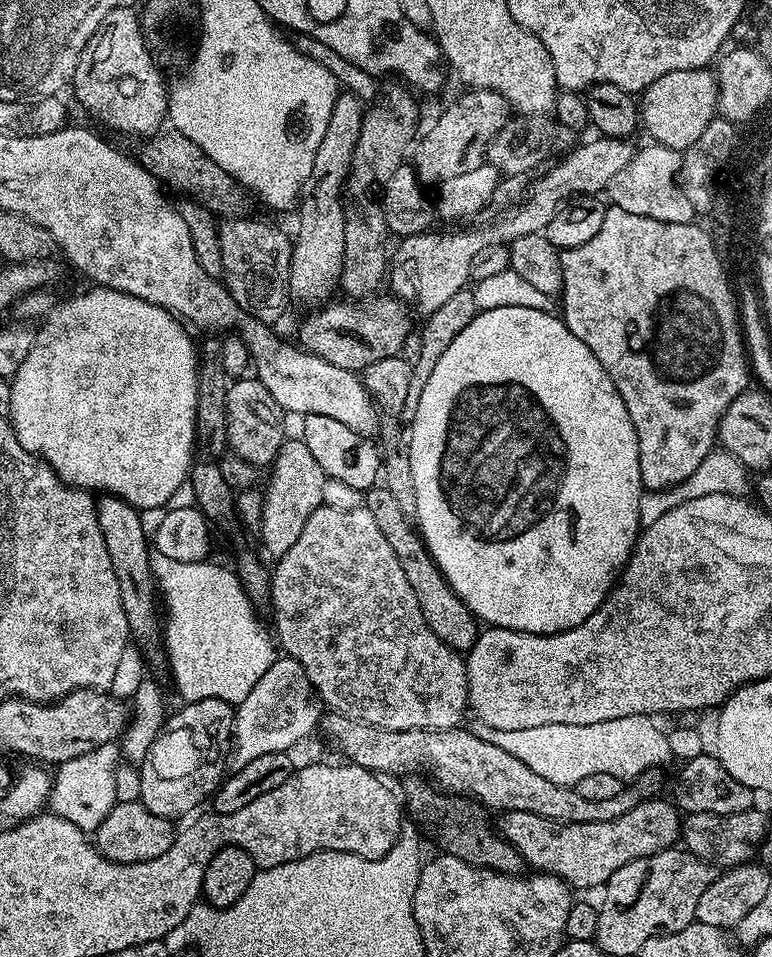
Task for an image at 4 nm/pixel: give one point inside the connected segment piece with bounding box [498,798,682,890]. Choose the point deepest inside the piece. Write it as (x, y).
(585, 855)

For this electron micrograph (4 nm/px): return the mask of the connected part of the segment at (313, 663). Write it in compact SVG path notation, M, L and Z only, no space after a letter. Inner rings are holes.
M321 506L314 510L298 542L275 564L270 572L275 639L283 655L293 656L302 666L325 709L391 732L454 728L463 721L460 719L464 712L466 716L469 711L465 657L446 646L426 626L418 598L414 598L414 590L410 590L410 582L402 574L398 557L367 508L334 510Z

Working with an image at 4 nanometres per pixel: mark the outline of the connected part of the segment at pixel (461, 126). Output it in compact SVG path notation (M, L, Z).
M473 88L464 93L437 118L428 133L419 137L414 148L416 175L425 185L439 185L441 180L466 174L485 163L488 144L510 118L510 105L502 94L489 88Z

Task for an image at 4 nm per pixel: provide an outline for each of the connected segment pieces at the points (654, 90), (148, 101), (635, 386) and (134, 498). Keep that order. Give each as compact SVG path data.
M708 68L670 70L670 74L662 74L662 78L644 89L638 100L638 111L643 131L645 128L655 143L677 150L689 148L702 135L702 130L717 119L720 86L717 77L710 73Z
M116 8L106 14L96 33L86 42L78 58L78 66L70 81L71 91L76 91L76 100L92 116L97 116L108 128L125 132L128 136L147 138L163 129L168 115L169 85L164 85L164 76L153 49L140 31L140 20L132 8Z
M615 206L605 207L602 227L598 234L590 238L582 246L566 248L560 252L561 274L564 279L563 291L558 296L564 303L562 319L564 325L574 334L574 338L582 338L586 346L590 346L590 354L594 354L596 363L610 374L610 382L622 394L622 404L626 406L626 414L630 414L630 422L634 422L634 434L638 434L638 466L642 474L644 488L649 492L663 492L675 489L681 484L712 451L718 440L720 419L722 414L744 392L749 391L750 360L746 355L746 340L742 335L741 317L738 315L738 301L734 295L734 284L720 260L711 234L699 224L675 224L674 222L658 222L654 218L642 218L642 214L629 214Z
M92 286L89 289L89 292L80 292L77 296L62 301L61 304L59 301L39 325L34 346L30 346L30 354L26 354L22 366L18 366L18 370L10 378L12 388L7 415L11 419L18 442L22 442L22 446L28 452L41 456L64 483L71 484L73 488L83 488L93 494L117 496L137 510L160 507L163 509L168 499L178 490L178 486L182 486L189 479L194 463L192 448L197 447L196 403L201 357L196 356L196 344L192 341L191 334L187 332L189 329L167 308L151 304L142 298L134 298L113 288Z

